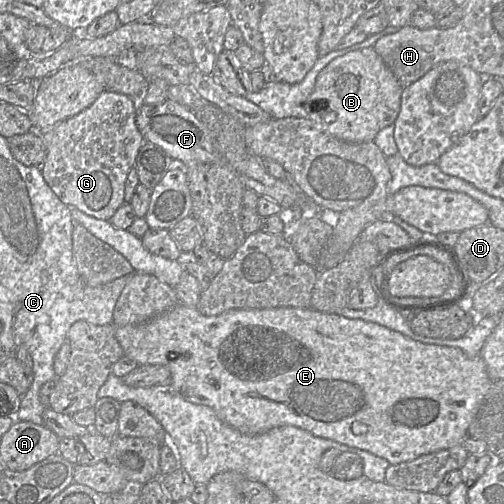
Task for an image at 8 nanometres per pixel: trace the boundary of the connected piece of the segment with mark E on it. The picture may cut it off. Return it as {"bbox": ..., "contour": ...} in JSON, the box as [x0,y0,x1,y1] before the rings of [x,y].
{"bbox":[115,304,492,465],"contour":[[[178,304],[172,309],[144,323],[141,323],[138,325],[127,325],[127,326],[116,327],[115,334],[119,344],[121,345],[124,351],[124,355],[135,360],[138,363],[138,365],[160,364],[168,367],[172,375],[172,382],[170,384],[170,389],[174,393],[180,395],[183,399],[185,399],[188,402],[209,406],[215,411],[216,415],[219,417],[221,421],[223,421],[225,424],[236,429],[241,433],[244,433],[247,435],[255,435],[255,434],[264,433],[275,427],[287,426],[287,425],[295,426],[295,427],[299,427],[309,431],[314,436],[330,439],[350,447],[355,447],[355,448],[367,451],[373,455],[386,459],[391,465],[411,461],[422,455],[448,449],[458,444],[461,444],[462,441],[465,438],[467,438],[468,428],[471,422],[473,421],[480,404],[482,403],[483,399],[485,398],[486,394],[488,393],[492,385],[492,381],[490,380],[486,371],[485,363],[480,356],[469,357],[459,348],[425,344],[422,342],[415,341],[398,331],[392,330],[390,328],[387,328],[386,326],[380,325],[375,322],[365,321],[362,319],[346,318],[340,315],[339,313],[325,313],[325,312],[315,310],[312,307],[231,309],[216,316],[205,316],[201,314],[195,307],[189,307],[184,304]]]}

